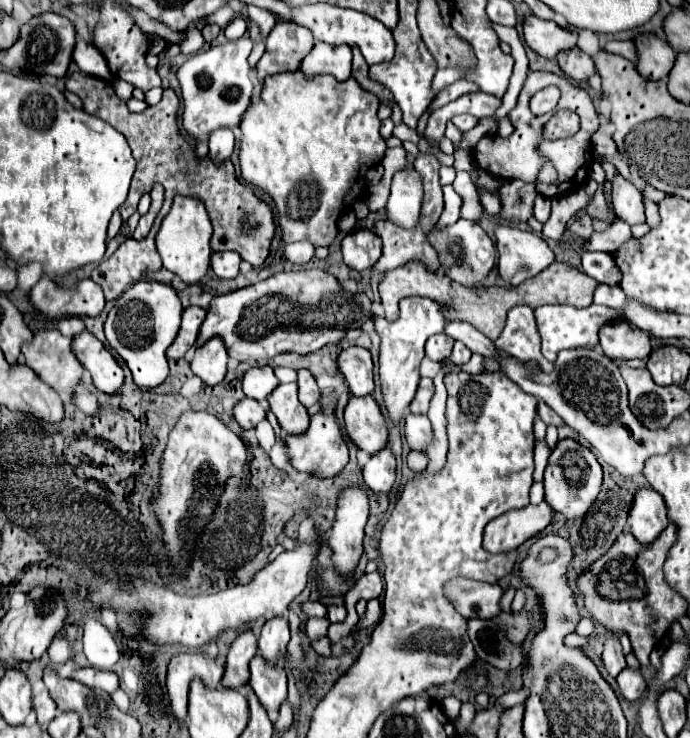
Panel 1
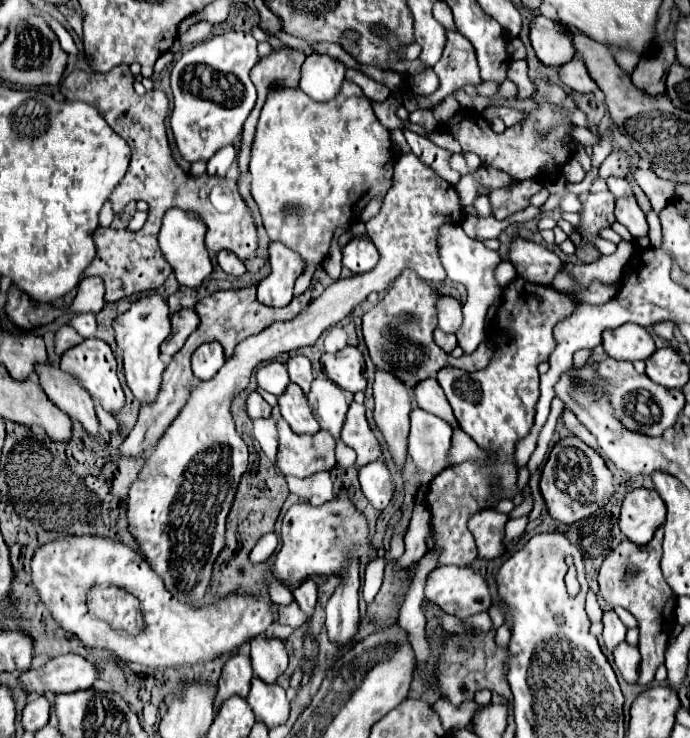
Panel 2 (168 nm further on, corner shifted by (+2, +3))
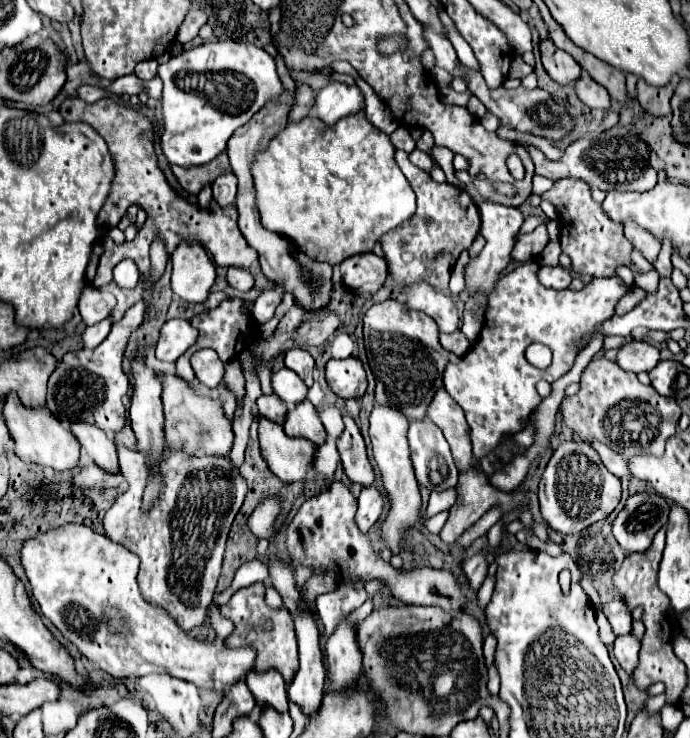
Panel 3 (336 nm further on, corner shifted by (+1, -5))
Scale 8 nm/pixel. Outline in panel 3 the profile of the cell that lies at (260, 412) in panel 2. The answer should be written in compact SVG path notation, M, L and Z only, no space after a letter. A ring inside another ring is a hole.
M262 394L256 400L256 404L258 404L258 414L266 416L268 420L274 420L276 424L284 424L288 408L286 408L286 404L278 396L274 396L274 394Z

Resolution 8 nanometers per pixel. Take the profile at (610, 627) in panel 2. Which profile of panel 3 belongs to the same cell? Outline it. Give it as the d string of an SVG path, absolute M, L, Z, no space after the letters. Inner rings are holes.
M616 598L616 600L608 602L608 604L604 604L602 610L604 610L606 618L610 620L612 630L614 630L616 636L622 636L622 634L626 634L626 632L632 630L632 614L626 608L626 602L624 600Z

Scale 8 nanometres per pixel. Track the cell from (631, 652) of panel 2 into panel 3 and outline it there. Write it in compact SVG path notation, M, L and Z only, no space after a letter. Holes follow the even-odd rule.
M626 634L626 636L618 636L614 642L614 654L620 662L620 666L632 674L636 664L638 664L638 652L640 652L640 640L634 638L634 634Z

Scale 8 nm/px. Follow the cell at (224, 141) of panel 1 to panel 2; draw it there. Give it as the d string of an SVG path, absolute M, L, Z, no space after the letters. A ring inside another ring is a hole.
M227 144L225 148L217 150L209 162L207 162L207 172L211 176L225 176L227 174L227 168L231 166L231 162L235 160L235 148L231 144Z

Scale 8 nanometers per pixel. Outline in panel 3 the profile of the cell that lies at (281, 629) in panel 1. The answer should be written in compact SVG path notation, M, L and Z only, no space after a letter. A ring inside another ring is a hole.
M252 670L246 676L246 684L260 710L274 708L276 712L288 712L286 684L284 684L284 678L276 670L266 670L266 672Z

